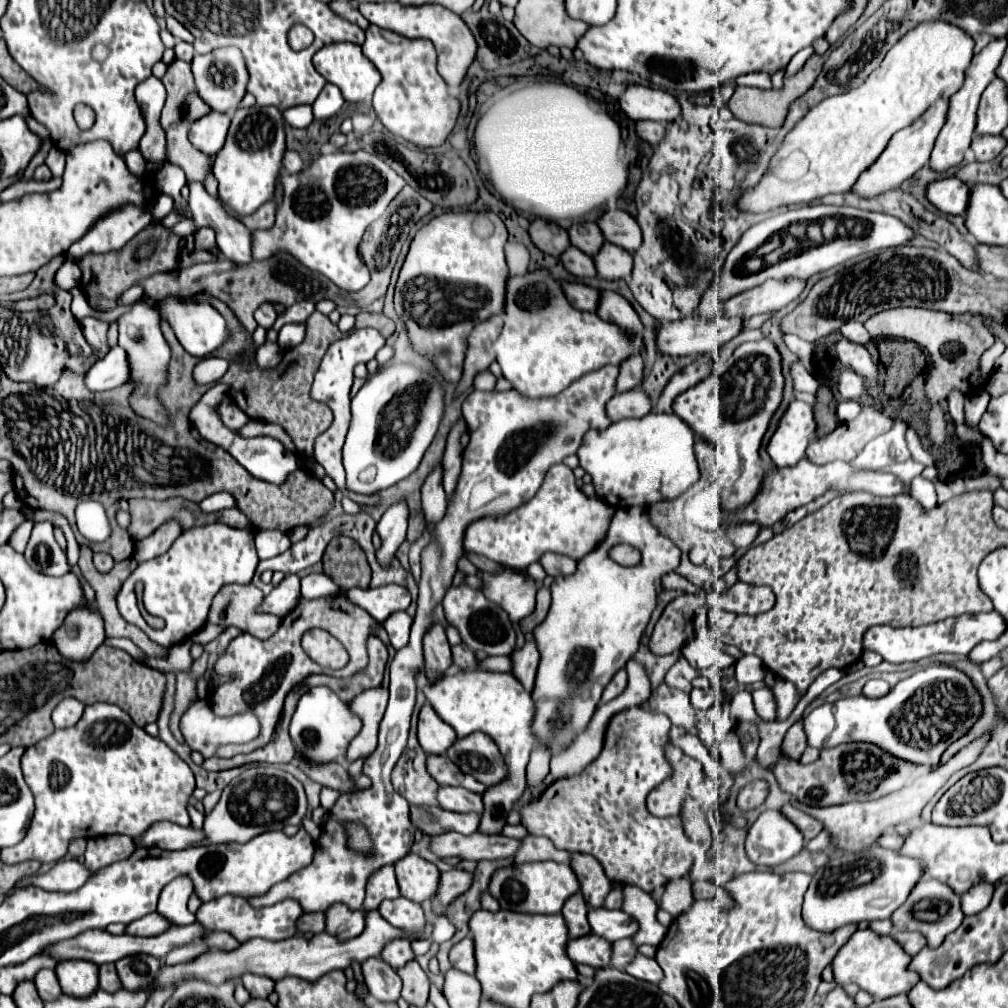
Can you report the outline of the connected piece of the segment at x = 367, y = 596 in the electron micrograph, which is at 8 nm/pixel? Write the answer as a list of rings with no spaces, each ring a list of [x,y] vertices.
[[[389,584],[381,588],[371,588],[369,592],[363,592],[361,588],[351,588],[345,592],[353,604],[365,608],[377,622],[385,622],[393,612],[407,610],[411,604],[411,596],[405,586]]]

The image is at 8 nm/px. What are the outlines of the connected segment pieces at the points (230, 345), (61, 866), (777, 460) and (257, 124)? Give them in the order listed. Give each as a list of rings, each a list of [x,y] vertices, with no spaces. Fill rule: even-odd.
[[[313,312],[307,320],[305,340],[299,346],[289,350],[289,358],[285,356],[279,362],[279,366],[275,366],[275,368],[261,370],[255,360],[255,344],[253,344],[251,334],[243,328],[243,324],[239,320],[233,320],[227,324],[229,324],[229,330],[233,332],[231,334],[233,338],[225,346],[221,346],[221,350],[217,350],[215,356],[225,358],[229,362],[229,370],[221,378],[221,382],[229,386],[229,396],[241,410],[245,410],[245,414],[249,418],[281,424],[283,430],[291,436],[295,448],[299,448],[299,452],[303,452],[305,456],[313,458],[315,438],[331,426],[333,412],[327,404],[313,400],[309,390],[311,390],[313,374],[317,372],[321,358],[325,356],[327,348],[333,342],[343,338],[343,332],[339,332],[339,328],[335,324],[331,324],[327,316]],[[245,354],[247,354],[247,358],[243,358]],[[237,356],[239,356],[239,362],[237,362]]]
[[[76,859],[73,860],[60,860],[51,870],[42,874],[31,877],[26,877],[16,883],[13,890],[10,891],[6,896],[15,891],[17,888],[35,886],[44,889],[49,892],[72,892],[81,887],[87,881],[91,874],[87,872],[85,866],[79,863]]]
[[[795,400],[787,414],[781,418],[777,432],[773,434],[767,452],[777,468],[791,468],[805,458],[805,448],[815,438],[817,424],[813,408],[801,400]]]
[[[251,106],[239,108],[231,120],[227,142],[215,158],[213,174],[219,182],[219,198],[237,214],[253,214],[273,198],[275,182],[285,154],[285,120],[279,108]]]

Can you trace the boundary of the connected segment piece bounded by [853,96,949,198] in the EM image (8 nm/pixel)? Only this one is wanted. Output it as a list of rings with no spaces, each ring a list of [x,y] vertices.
[[[943,96],[941,100],[937,100],[937,104],[933,104],[933,108],[929,108],[929,112],[925,112],[925,116],[919,116],[913,124],[909,124],[909,128],[903,128],[901,132],[897,132],[891,138],[885,152],[879,156],[879,160],[859,176],[859,180],[853,186],[853,192],[857,192],[863,198],[877,196],[885,190],[891,190],[891,188],[903,184],[919,168],[923,168],[927,164],[933,144],[937,140],[937,132],[941,130],[941,124],[945,124],[945,108],[949,108],[949,98]]]

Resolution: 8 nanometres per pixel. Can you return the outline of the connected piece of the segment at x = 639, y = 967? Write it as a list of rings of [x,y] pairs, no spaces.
[[[641,954],[627,966],[627,974],[635,976],[637,980],[651,982],[651,984],[659,984],[663,980],[663,970],[659,968],[659,964]]]

